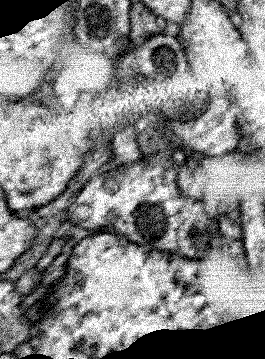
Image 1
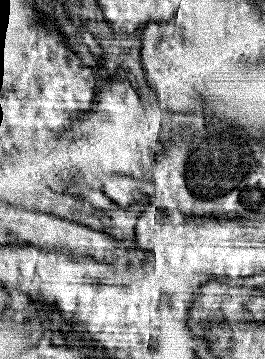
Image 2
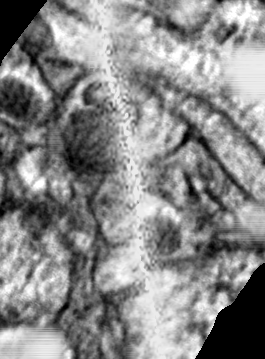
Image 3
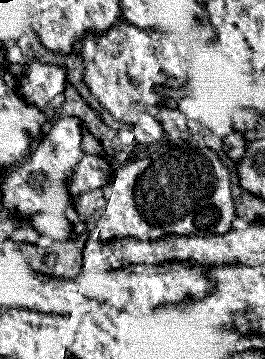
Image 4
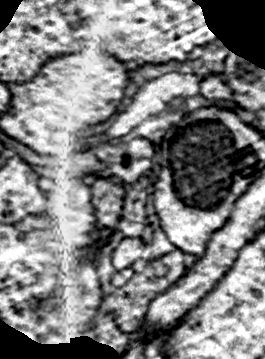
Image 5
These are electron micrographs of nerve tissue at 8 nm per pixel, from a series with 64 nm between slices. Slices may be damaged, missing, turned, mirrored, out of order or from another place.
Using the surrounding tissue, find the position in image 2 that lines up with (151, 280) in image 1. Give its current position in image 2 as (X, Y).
(28, 126)

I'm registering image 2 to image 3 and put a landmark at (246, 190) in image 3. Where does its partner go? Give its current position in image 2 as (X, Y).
(55, 220)

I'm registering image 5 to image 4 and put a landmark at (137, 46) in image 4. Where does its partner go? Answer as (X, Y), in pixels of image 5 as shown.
(47, 94)

